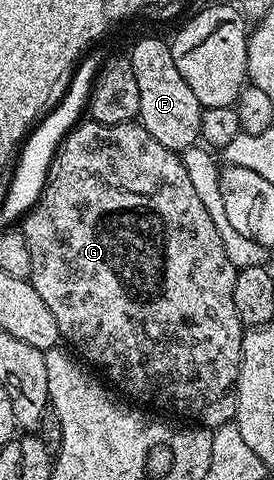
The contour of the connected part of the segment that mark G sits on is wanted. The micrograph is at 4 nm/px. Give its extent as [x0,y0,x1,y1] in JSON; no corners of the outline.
[22,119,246,431]

